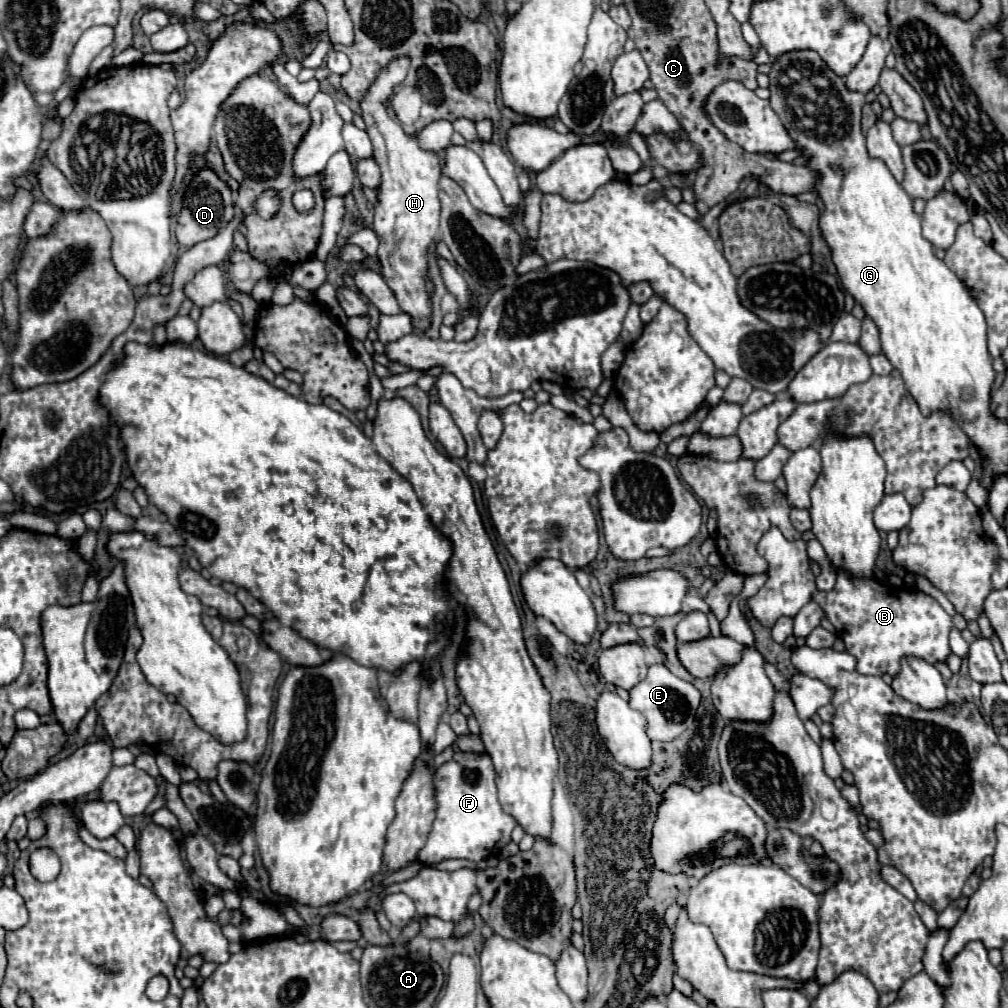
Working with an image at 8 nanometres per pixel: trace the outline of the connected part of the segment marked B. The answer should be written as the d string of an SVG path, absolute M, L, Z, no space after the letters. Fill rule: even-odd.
M847 573L837 575L837 585L831 591L813 593L813 601L825 609L825 617L837 629L837 635L857 659L861 675L891 675L901 671L901 657L919 657L931 665L945 663L949 649L951 617L945 609L919 589L891 587L877 579L853 579Z

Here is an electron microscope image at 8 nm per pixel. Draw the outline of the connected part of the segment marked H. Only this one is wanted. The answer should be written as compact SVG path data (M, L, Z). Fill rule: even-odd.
M399 57L389 67L385 67L375 83L371 85L367 97L361 101L363 121L367 123L367 135L373 143L375 161L381 167L383 183L379 193L379 203L375 205L375 221L373 231L379 235L379 251L377 257L383 267L383 277L391 291L395 293L401 309L413 317L413 325L417 331L425 331L431 319L431 283L425 281L427 271L427 249L437 239L439 231L439 157L419 149L417 139L405 135L401 125L389 117L385 109L385 101L391 97L397 83L403 83L407 77L409 59Z

